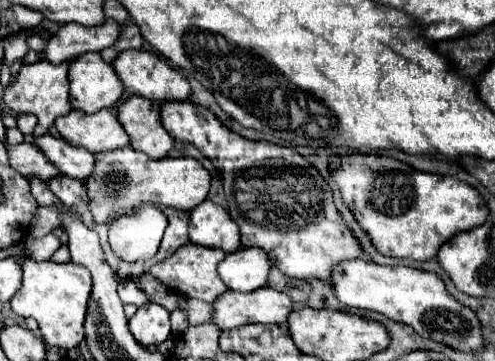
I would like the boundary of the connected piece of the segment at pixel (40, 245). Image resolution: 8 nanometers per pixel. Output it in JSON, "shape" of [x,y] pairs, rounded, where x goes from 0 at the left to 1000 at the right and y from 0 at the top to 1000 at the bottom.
{"shape":[[[93,651],[85,662],[69,662],[69,657],[57,657],[53,662],[53,712],[65,712],[73,723],[95,723],[105,712],[105,701],[113,690],[121,690],[125,673],[113,651]]]}

